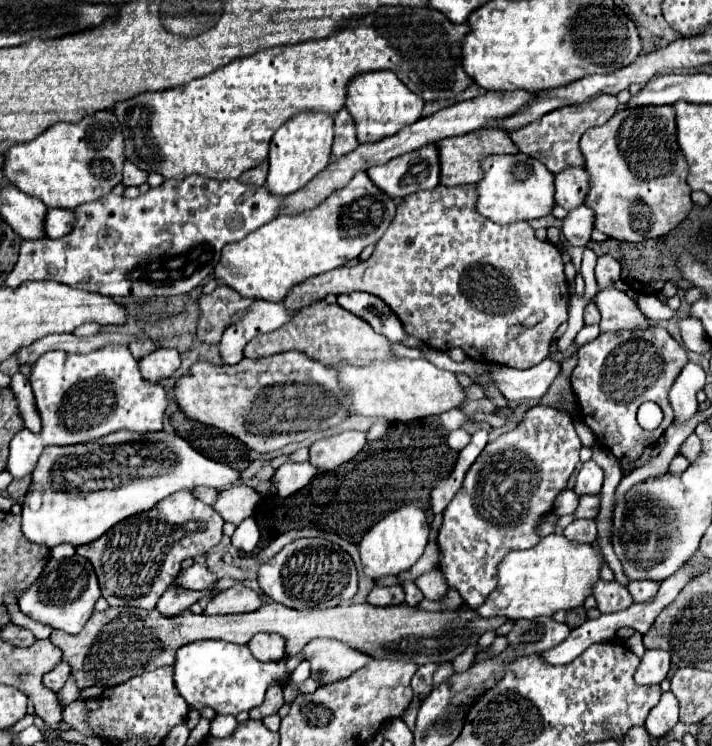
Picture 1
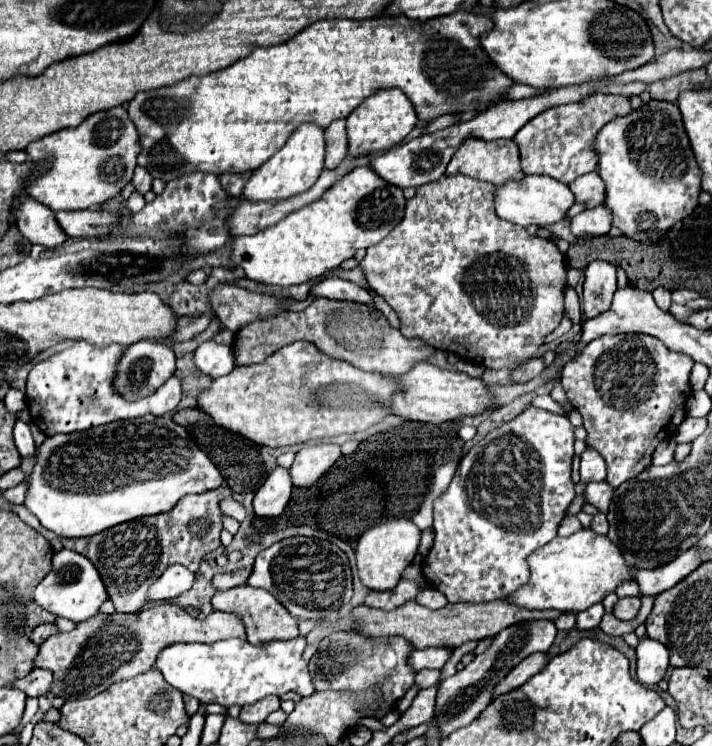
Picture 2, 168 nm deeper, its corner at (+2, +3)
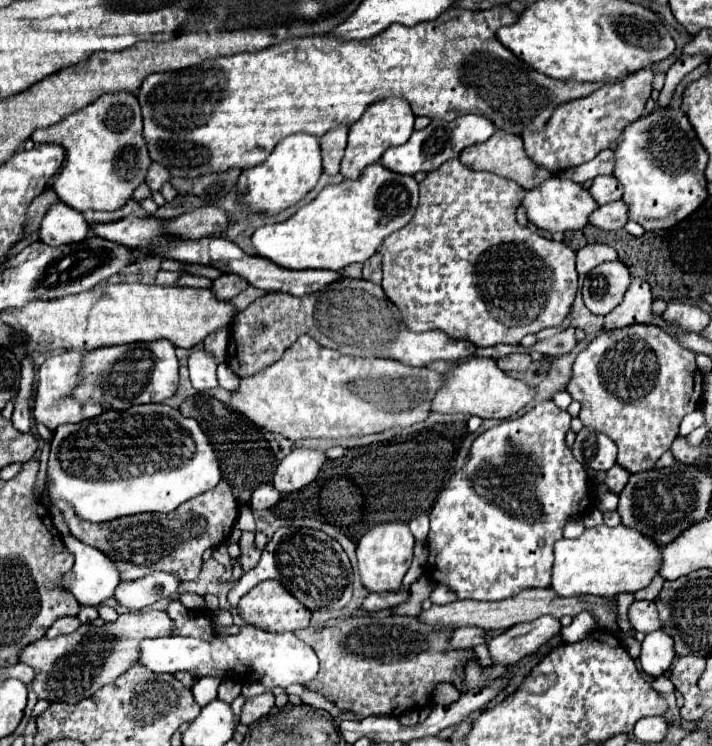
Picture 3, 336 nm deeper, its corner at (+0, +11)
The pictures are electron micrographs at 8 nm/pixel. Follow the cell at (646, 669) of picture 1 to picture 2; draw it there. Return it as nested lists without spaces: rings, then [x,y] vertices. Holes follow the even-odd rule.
[[[642,639],[636,647],[638,653],[638,665],[636,665],[636,677],[644,685],[656,685],[668,669],[668,649],[654,639]]]

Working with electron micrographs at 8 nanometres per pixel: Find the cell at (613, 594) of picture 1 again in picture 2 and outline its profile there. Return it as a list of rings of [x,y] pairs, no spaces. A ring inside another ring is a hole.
[[[620,597],[612,609],[612,613],[622,619],[622,621],[630,621],[636,617],[640,609],[640,597]]]

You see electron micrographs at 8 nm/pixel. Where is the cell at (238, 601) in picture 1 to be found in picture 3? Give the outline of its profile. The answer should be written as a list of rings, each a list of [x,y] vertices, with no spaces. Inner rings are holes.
[[[262,581],[254,589],[250,589],[240,599],[238,613],[246,623],[256,625],[268,633],[286,633],[286,631],[308,627],[310,617],[312,617],[312,613],[296,597],[292,597],[292,593],[288,593],[288,589],[284,589],[284,585],[280,585],[278,581]]]

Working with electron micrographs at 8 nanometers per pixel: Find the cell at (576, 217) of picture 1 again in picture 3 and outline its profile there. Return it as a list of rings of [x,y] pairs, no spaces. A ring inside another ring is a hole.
[[[624,201],[606,203],[604,207],[598,207],[590,217],[590,225],[606,231],[622,229],[626,223],[628,223],[628,205]]]

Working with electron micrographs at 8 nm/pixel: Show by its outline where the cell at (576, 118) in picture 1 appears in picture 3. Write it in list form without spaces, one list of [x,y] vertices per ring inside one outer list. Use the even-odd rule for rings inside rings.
[[[642,69],[640,73],[628,75],[618,83],[602,85],[588,97],[560,105],[544,131],[532,135],[526,133],[522,137],[528,157],[532,157],[536,165],[544,165],[550,171],[578,167],[594,159],[600,151],[608,149],[610,143],[620,137],[628,123],[644,115],[644,105],[652,93],[652,77],[654,73],[650,69]]]

